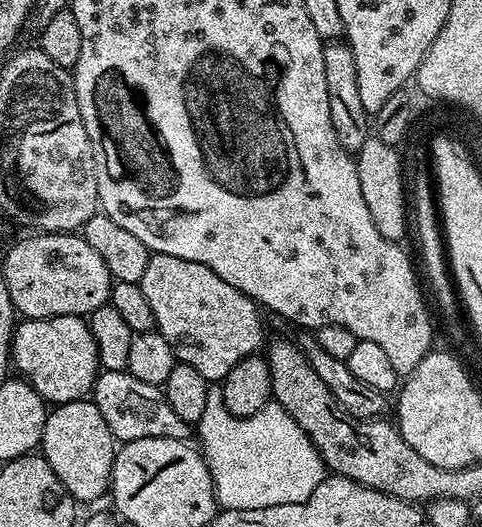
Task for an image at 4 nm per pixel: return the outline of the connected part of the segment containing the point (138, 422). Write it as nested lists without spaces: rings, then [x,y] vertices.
[[[101,371],[92,383],[90,399],[98,406],[102,418],[106,418],[106,426],[110,426],[113,437],[117,441],[127,442],[138,438],[174,438],[187,441],[190,426],[174,410],[170,410],[170,402],[164,396],[161,385],[141,382],[128,371]]]

